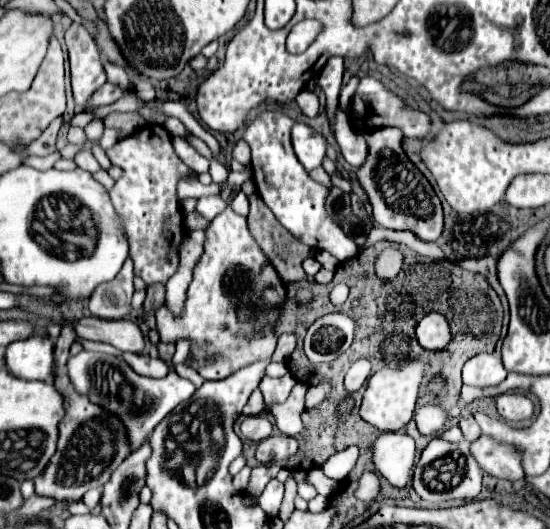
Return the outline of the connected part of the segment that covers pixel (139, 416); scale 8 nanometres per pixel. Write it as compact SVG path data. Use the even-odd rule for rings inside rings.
M82 350L80 354L70 356L66 368L76 392L88 396L88 400L94 404L100 404L100 408L108 408L108 412L116 414L116 418L124 424L128 438L132 440L132 452L136 452L150 438L152 430L166 414L170 414L182 400L188 400L196 392L196 386L190 380L180 378L176 372L170 372L160 380L140 376L120 356L102 352Z

